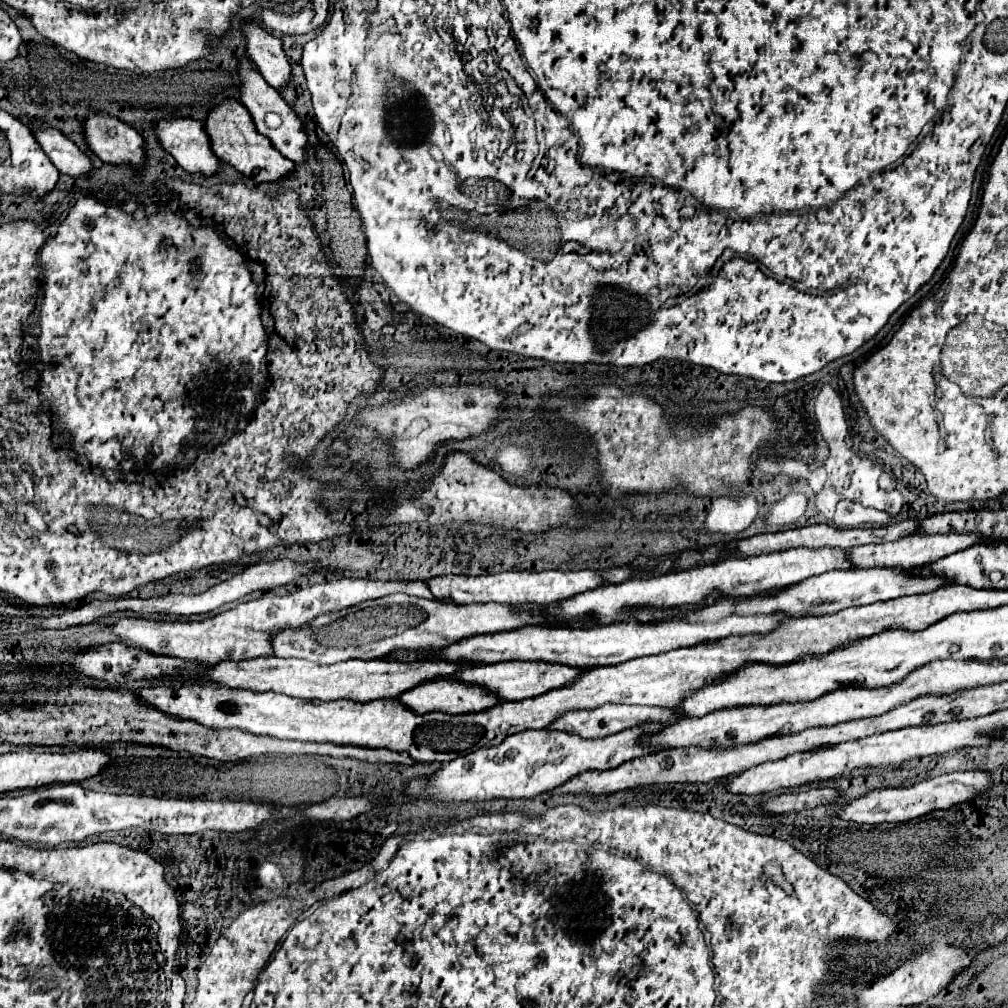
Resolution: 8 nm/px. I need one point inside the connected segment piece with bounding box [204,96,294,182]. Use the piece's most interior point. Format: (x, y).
(234, 139)

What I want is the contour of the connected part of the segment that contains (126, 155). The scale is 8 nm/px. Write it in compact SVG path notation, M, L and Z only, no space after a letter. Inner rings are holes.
M90 112L84 118L84 138L88 148L108 164L130 162L134 168L142 166L144 140L134 126L110 116L106 112Z

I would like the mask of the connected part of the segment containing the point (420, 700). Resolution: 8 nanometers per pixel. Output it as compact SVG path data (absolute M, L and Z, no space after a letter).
M440 678L436 682L418 684L418 688L406 690L396 698L402 706L410 708L412 712L448 712L448 714L462 714L462 712L478 712L488 710L502 700L486 692L478 686L468 686L462 682Z

